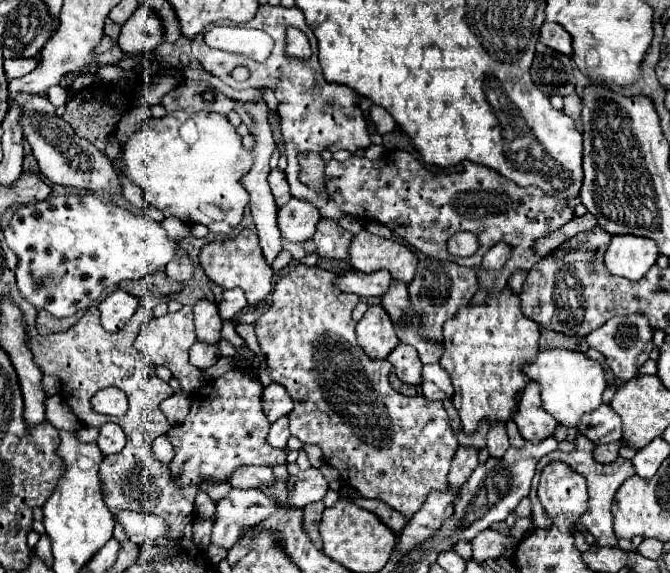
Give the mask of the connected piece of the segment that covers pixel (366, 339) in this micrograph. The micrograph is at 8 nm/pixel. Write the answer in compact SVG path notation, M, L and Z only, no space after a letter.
M371 305L363 319L357 323L357 343L369 359L387 359L387 355L399 345L387 311L379 305Z

